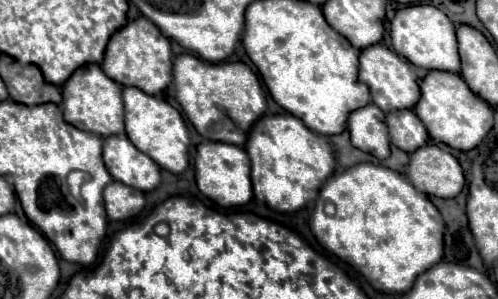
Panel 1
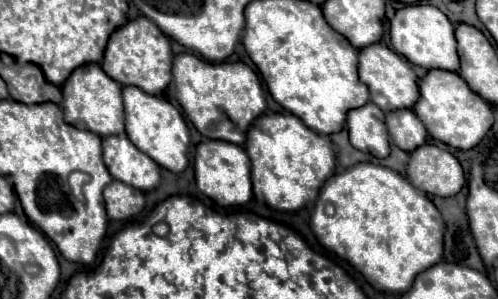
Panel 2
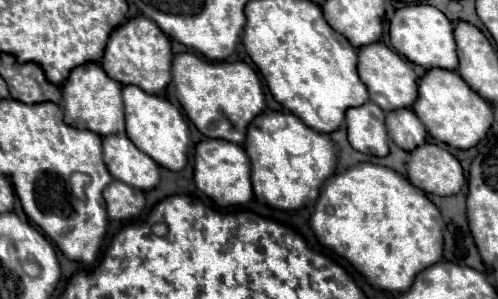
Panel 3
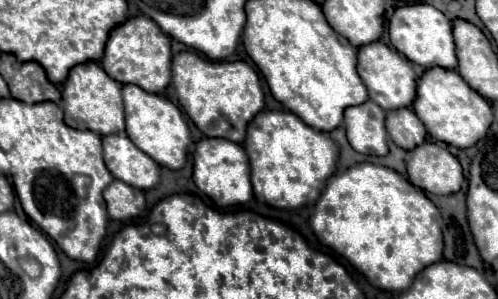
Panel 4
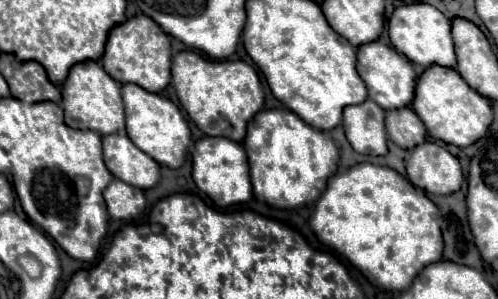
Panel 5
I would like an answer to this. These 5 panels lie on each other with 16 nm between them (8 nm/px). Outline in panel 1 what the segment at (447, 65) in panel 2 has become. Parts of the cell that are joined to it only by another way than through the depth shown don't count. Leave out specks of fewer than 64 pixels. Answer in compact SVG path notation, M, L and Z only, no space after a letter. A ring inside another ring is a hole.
M412 4L400 8L390 22L390 38L394 50L406 60L410 60L414 66L422 66L426 70L460 70L458 42L454 30L456 26L448 20L448 16L430 4Z

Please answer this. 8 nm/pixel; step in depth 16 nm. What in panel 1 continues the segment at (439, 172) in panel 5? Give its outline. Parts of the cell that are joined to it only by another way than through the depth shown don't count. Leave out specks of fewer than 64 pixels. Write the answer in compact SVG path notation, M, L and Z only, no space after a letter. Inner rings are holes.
M426 144L410 154L408 180L420 192L438 198L452 198L460 194L466 182L458 160L436 144Z

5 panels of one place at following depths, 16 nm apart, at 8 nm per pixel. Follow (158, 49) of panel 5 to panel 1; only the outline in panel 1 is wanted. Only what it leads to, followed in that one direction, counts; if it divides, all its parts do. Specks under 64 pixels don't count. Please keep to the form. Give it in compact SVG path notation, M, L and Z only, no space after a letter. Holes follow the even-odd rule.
M140 16L112 34L112 40L108 42L108 48L106 48L106 54L104 54L104 60L100 66L118 84L136 86L142 92L156 96L172 80L170 40L156 28L156 24L152 24L148 18Z

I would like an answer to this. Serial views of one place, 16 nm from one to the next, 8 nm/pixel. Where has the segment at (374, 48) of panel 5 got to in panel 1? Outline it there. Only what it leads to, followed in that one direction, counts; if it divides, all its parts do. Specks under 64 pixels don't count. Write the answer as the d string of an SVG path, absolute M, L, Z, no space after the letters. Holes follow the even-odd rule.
M372 44L364 50L360 50L360 80L370 88L372 102L382 112L414 108L414 104L420 98L418 76L412 72L410 64L404 58L400 58L396 52L386 48L384 44Z

